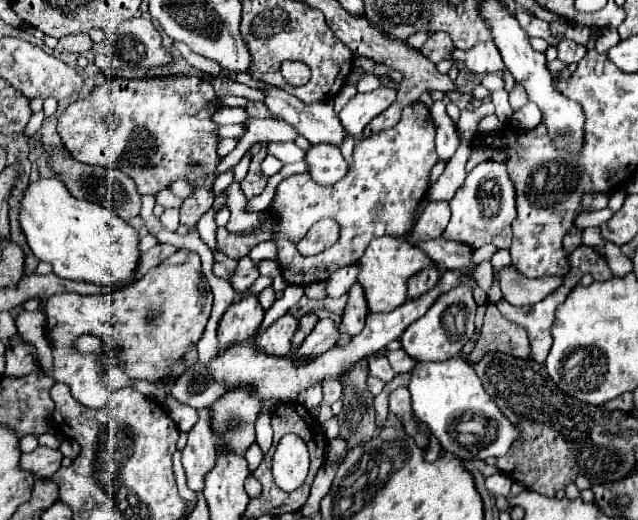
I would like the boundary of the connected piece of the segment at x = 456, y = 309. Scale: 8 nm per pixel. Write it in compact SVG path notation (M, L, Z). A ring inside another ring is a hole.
M456 287L446 295L442 295L426 311L424 317L414 321L400 335L402 349L416 361L446 361L450 357L456 357L474 333L474 315L476 315L476 303L472 291L468 291L468 287Z

